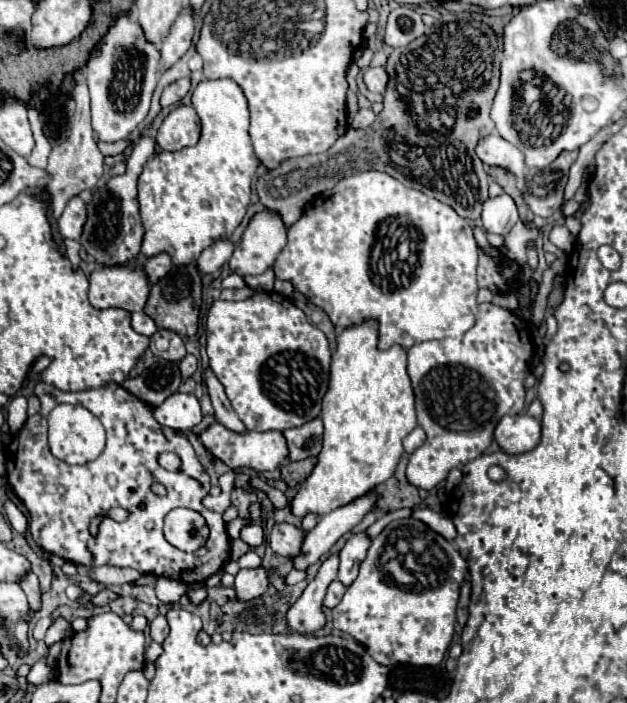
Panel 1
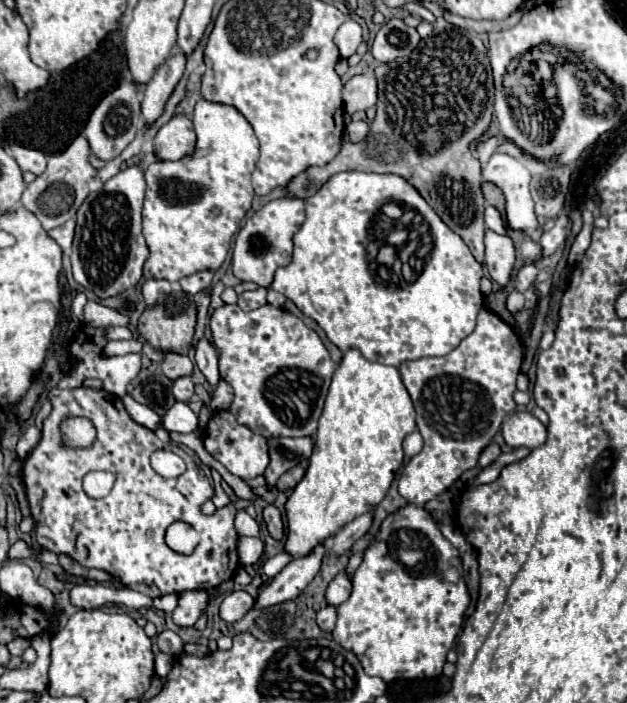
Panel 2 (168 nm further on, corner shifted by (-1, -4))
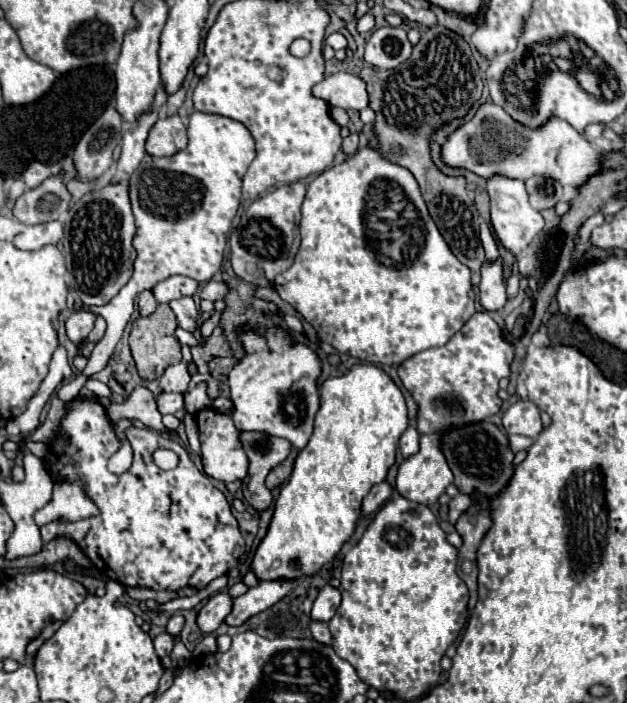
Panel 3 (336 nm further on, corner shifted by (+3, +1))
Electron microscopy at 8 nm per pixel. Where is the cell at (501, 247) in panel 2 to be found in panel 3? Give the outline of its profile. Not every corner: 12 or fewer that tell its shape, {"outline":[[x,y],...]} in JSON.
{"outline":[[502,259],[484,263],[480,305],[496,313],[506,303]]}

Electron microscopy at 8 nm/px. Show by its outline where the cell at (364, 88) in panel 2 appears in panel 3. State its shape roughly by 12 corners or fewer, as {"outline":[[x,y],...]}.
{"outline":[[334,73],[312,95],[342,109],[368,107],[366,83]]}

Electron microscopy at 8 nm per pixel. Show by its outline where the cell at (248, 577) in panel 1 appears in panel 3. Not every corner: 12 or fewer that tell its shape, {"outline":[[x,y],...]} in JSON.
{"outline":[[226,591],[212,595],[196,617],[204,633],[220,627],[232,611]]}

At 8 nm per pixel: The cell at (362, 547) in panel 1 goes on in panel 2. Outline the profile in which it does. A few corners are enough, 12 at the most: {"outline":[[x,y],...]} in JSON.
{"outline":[[346,568],[328,584],[326,602],[342,604],[352,592]]}

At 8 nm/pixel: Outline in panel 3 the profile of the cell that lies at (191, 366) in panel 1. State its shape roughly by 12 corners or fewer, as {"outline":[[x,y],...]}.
{"outline":[[162,393],[156,405],[162,415],[174,415],[184,407],[180,393]]}

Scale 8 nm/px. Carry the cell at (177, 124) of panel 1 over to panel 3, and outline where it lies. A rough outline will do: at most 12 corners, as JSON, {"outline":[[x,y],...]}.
{"outline":[[178,115],[158,119],[146,139],[152,157],[174,155],[188,143]]}

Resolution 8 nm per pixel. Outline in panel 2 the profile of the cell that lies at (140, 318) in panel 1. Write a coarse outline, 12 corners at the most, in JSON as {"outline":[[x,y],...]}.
{"outline":[[106,328],[110,340],[130,340],[130,328]]}

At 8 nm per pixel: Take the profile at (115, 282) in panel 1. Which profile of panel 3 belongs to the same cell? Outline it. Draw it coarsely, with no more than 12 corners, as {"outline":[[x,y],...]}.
{"outline":[[72,313],[66,319],[68,339],[82,349],[94,327],[92,313]]}

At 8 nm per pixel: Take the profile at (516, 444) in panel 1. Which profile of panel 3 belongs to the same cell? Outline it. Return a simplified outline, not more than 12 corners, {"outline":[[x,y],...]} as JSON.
{"outline":[[516,401],[502,417],[508,433],[536,439],[542,431],[540,409]]}

